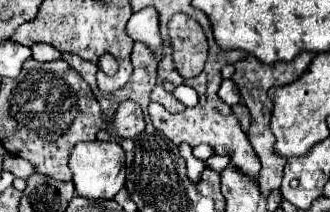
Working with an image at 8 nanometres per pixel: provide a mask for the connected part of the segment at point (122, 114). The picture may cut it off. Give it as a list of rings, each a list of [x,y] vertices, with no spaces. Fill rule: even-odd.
[[[123,101],[123,105],[119,107],[119,111],[115,115],[115,121],[113,121],[111,129],[119,137],[135,137],[135,135],[139,135],[145,129],[141,107],[137,103],[133,103],[133,101]]]

